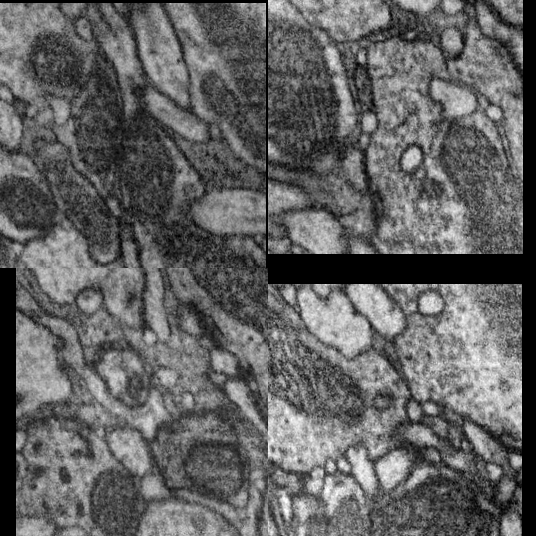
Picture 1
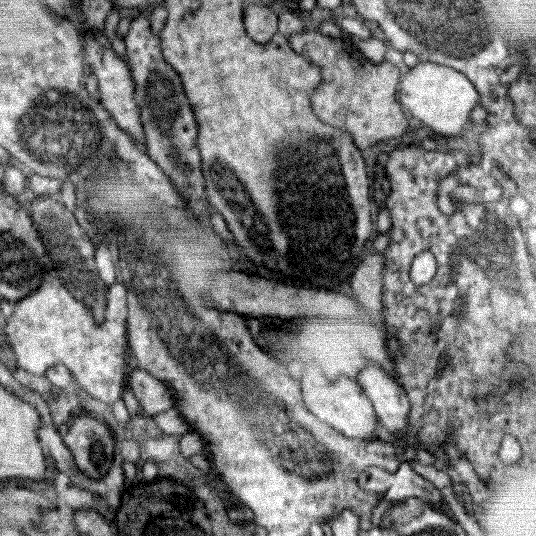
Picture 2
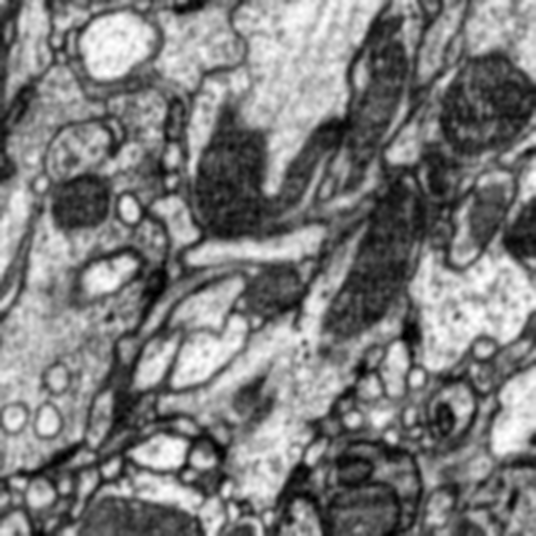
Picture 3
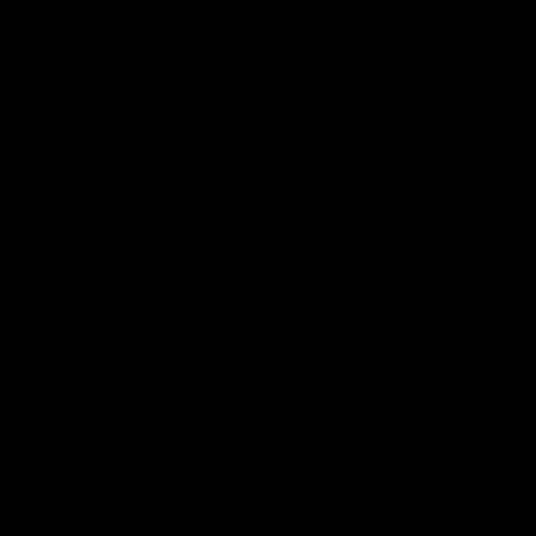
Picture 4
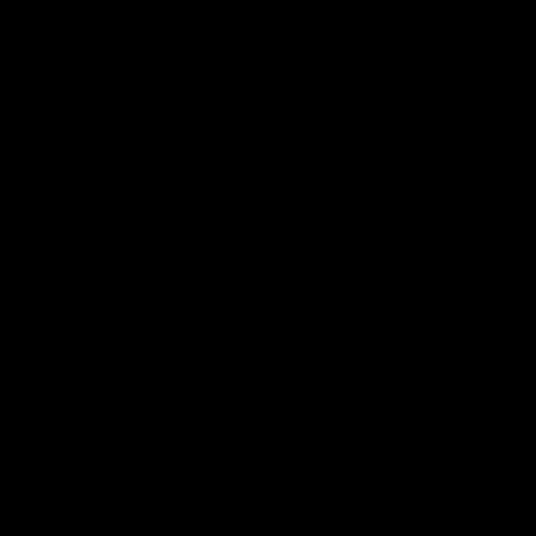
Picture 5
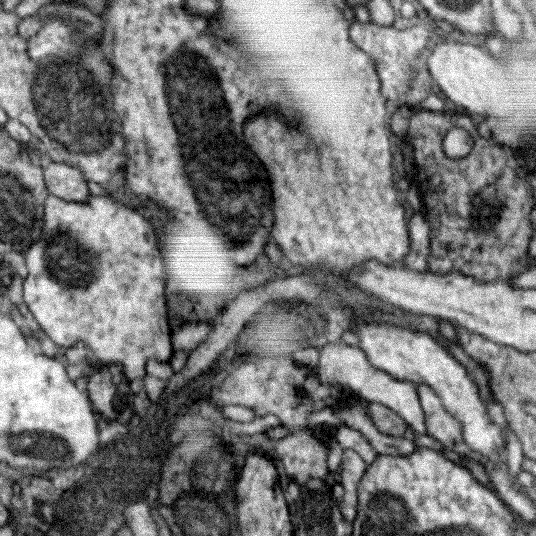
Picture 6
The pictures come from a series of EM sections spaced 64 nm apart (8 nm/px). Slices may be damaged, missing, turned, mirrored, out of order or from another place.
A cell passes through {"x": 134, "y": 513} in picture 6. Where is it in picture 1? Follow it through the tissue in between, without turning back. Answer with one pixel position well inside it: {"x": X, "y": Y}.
{"x": 129, "y": 446}

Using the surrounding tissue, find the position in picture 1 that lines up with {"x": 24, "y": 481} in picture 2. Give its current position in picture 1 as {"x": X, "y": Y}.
{"x": 61, "y": 413}

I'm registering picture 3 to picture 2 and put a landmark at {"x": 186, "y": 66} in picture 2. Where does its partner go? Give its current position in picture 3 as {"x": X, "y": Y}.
{"x": 371, "y": 13}

